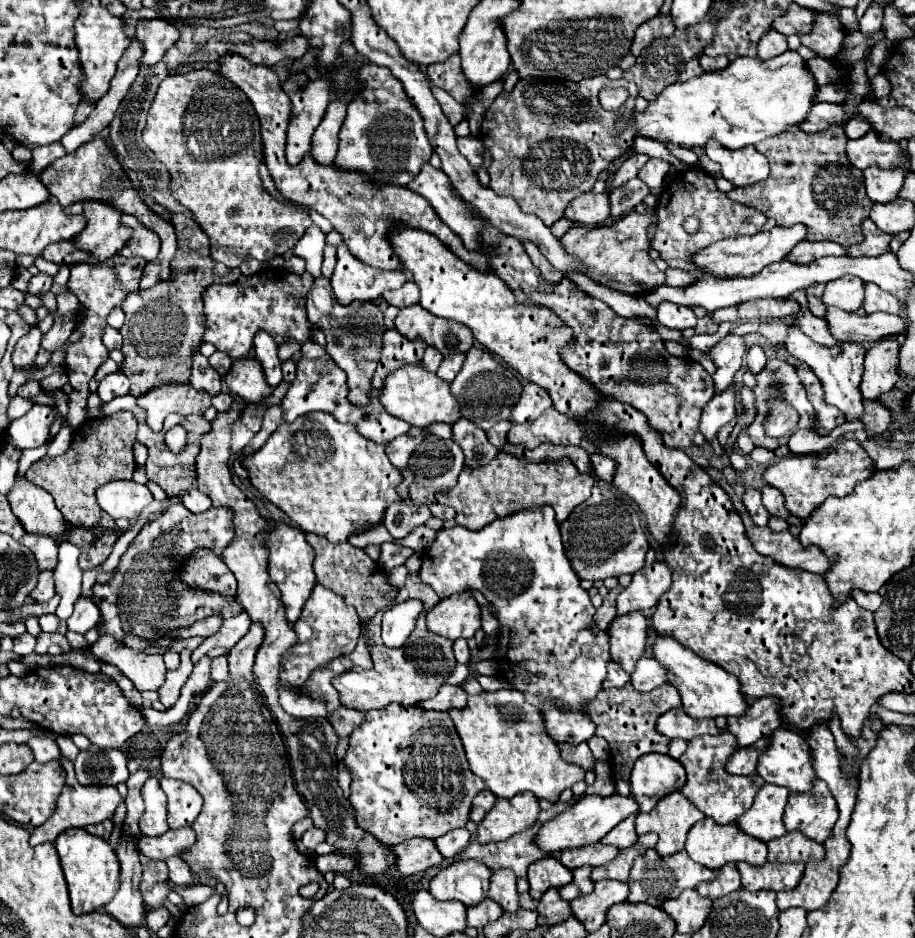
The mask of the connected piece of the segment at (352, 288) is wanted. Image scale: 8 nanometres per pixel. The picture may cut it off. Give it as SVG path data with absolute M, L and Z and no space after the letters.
M345 244L337 246L337 266L331 276L331 286L335 300L339 304L351 302L375 302L387 290L401 288L411 274L407 270L385 272L359 262Z

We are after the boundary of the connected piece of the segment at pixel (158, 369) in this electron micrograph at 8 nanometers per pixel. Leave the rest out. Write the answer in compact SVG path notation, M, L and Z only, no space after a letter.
M173 214L171 220L177 232L177 254L171 260L171 276L161 284L147 290L137 290L133 294L159 294L159 314L151 324L149 312L141 308L125 308L125 322L119 328L123 336L123 374L131 380L131 396L143 396L149 390L163 384L189 384L189 356L193 348L199 348L205 332L203 314L203 290L213 284L233 284L241 276L239 268L219 266L209 256L209 240L195 224L193 218L183 214Z

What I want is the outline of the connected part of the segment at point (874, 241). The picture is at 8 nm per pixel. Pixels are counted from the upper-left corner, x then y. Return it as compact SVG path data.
M869 218L863 222L863 234L865 234L865 240L861 244L855 244L855 246L847 248L849 256L853 256L853 258L855 256L879 256L879 254L887 252L889 242L893 238L891 234L879 230L873 224L873 220L869 220Z

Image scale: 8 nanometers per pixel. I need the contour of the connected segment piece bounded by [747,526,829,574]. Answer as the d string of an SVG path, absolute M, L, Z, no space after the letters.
M755 526L747 530L747 538L755 542L755 550L761 556L769 556L781 566L813 574L825 574L829 570L829 560L823 556L823 552L817 550L817 546L809 546L803 550L801 542L793 534L789 534L789 530L775 532L769 526Z

